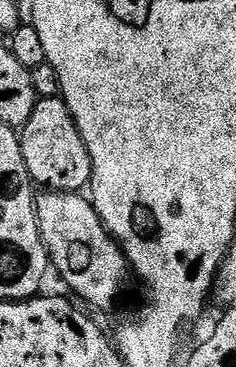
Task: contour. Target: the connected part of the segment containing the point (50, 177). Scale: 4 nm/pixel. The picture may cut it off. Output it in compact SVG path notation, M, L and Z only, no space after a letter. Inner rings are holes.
M62 98L39 99L36 102L33 117L29 117L29 121L21 128L19 144L32 184L49 191L78 192L82 192L90 184L89 149L85 149L85 141L81 141L75 118L63 104Z

